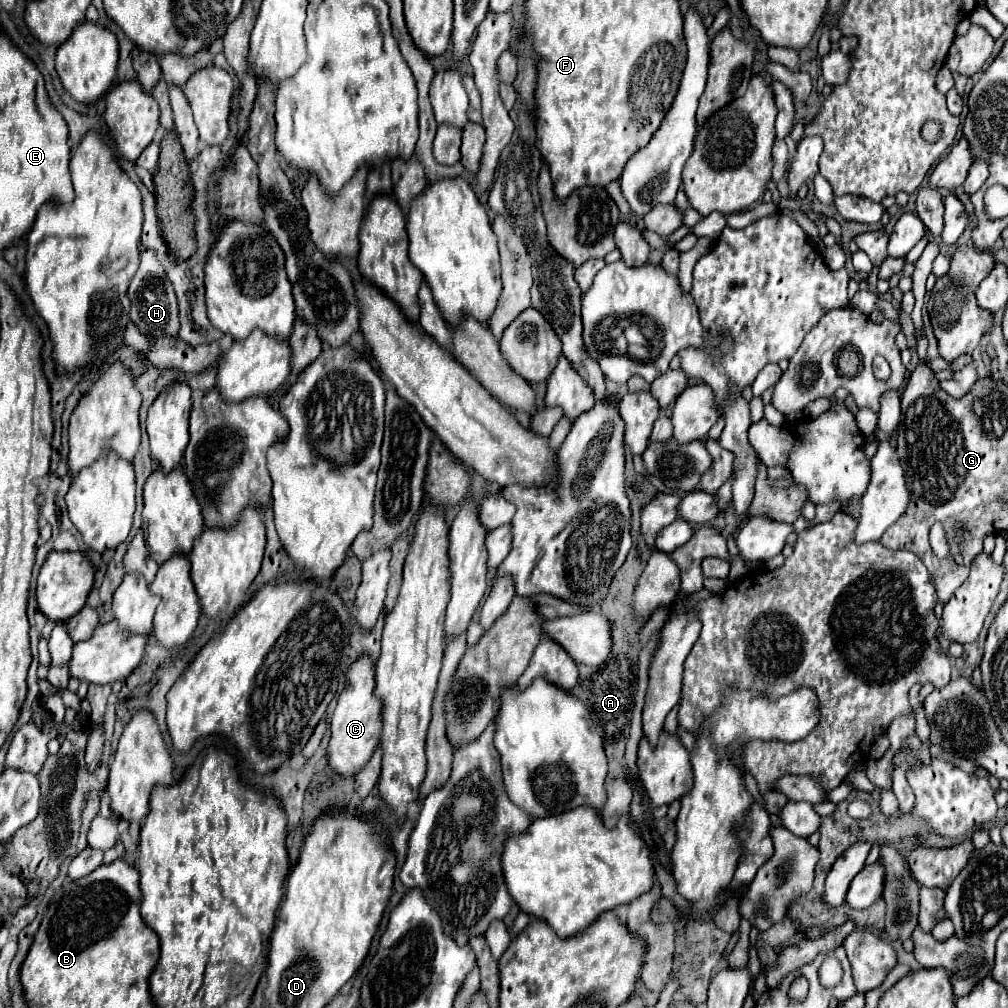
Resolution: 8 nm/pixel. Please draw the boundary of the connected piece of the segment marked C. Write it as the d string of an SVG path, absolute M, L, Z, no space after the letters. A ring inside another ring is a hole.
M362 655L346 673L346 687L338 697L336 709L330 719L330 741L328 741L328 765L336 775L356 775L372 757L380 739L380 709L382 703L374 695L374 667L368 655Z

